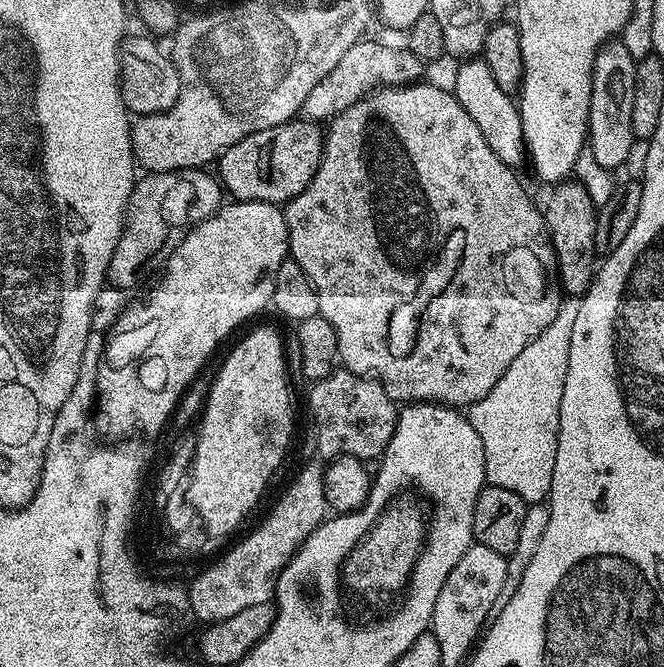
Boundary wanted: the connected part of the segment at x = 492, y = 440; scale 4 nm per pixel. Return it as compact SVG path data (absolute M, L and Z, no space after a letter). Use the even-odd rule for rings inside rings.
M565 299L558 314L554 314L554 322L506 366L506 374L494 382L490 394L466 412L474 430L478 430L478 438L482 438L485 481L502 486L502 490L514 490L525 505L547 501L554 478L562 390L570 362L570 334L574 330L574 318L578 318L579 305L579 299Z

